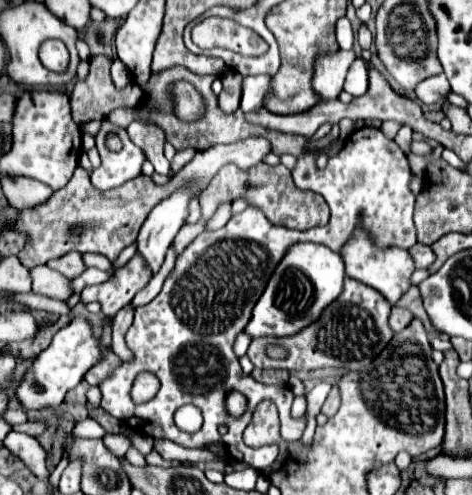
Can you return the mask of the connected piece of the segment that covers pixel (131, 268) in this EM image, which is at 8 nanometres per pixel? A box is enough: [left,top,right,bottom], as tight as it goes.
[81,253,151,317]

